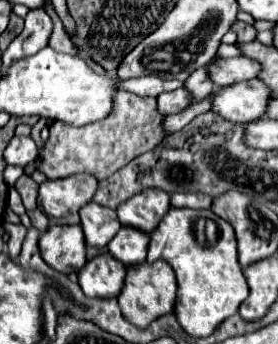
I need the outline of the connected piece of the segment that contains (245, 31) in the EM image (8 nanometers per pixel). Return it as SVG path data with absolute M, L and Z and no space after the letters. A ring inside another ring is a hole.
M235 21L231 31L235 31L235 33L237 33L237 41L239 41L239 43L253 41L253 39L255 39L255 33L257 33L249 23L243 23L243 21Z

